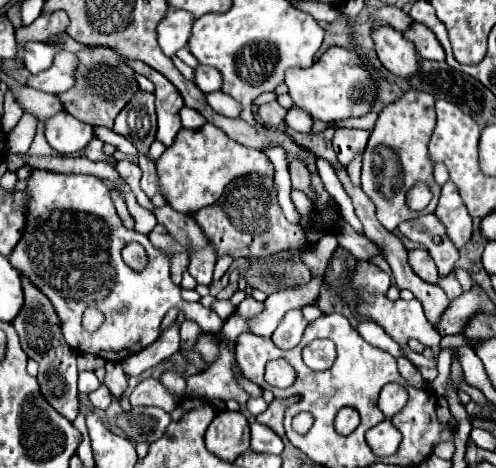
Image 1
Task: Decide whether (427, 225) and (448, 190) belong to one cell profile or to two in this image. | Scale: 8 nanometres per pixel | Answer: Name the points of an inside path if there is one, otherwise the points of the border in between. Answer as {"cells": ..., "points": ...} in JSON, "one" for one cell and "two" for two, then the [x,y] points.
{"cells":"two","points":[[434,213],[436,218],[439,218],[444,228],[446,228],[448,238],[452,241],[452,244],[455,244],[456,248],[459,249]]}

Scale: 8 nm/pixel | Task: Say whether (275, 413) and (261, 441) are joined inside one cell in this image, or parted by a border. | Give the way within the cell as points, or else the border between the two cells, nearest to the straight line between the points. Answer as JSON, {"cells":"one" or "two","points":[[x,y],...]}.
{"cells":"two","points":[[257,421],[260,424],[263,424],[264,426],[271,428],[282,439]]}

